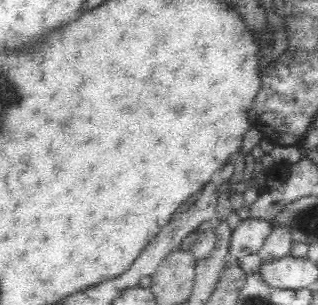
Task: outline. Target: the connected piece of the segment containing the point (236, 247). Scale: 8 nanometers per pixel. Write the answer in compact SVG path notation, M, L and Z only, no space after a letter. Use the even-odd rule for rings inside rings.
M244 215L242 222L230 234L229 255L241 259L248 254L257 253L272 228L264 220L254 220Z

